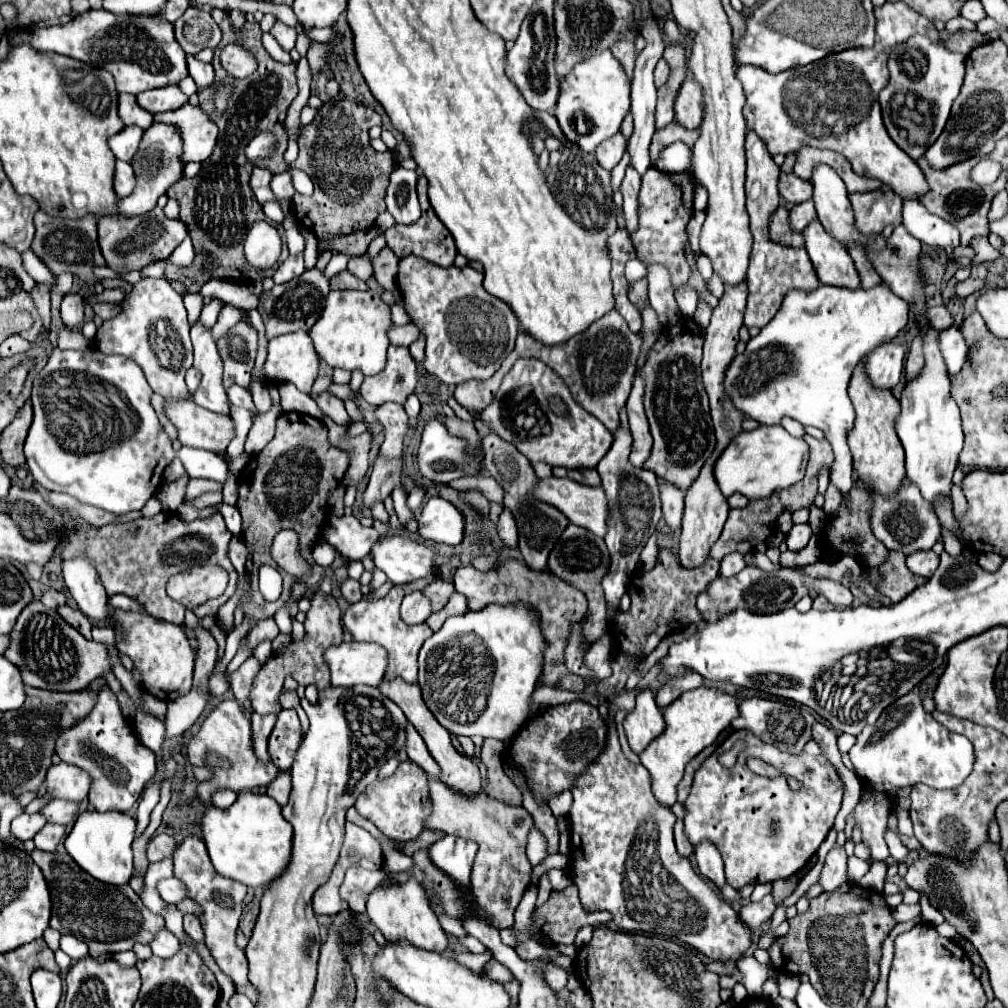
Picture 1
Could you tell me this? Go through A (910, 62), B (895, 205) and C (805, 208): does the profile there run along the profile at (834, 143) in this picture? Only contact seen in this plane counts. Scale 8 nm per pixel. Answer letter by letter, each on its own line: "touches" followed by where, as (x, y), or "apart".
A: touches (887, 85)
B: touches (897, 194)
C: apart

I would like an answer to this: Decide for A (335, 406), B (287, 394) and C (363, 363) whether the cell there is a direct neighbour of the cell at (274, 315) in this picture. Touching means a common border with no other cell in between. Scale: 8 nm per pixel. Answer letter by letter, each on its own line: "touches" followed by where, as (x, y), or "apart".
A: apart
B: apart
C: touches (321, 311)

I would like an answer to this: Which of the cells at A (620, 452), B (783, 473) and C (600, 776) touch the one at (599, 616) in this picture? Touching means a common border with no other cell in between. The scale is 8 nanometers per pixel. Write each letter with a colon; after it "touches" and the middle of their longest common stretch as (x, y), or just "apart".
A: touches (606, 575)
B: apart
C: apart

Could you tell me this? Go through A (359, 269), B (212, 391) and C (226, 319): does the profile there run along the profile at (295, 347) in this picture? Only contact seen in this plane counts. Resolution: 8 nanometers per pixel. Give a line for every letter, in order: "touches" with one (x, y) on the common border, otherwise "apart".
A: apart
B: apart
C: apart

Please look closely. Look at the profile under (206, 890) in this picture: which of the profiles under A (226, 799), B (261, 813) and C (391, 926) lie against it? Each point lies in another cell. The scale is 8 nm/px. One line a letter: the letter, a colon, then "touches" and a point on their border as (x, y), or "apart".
A: apart
B: touches (215, 868)
C: apart

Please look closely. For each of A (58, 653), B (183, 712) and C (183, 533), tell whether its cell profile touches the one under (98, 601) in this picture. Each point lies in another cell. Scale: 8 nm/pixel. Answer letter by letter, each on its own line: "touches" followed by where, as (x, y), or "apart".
A: apart
B: apart
C: touches (97, 574)

